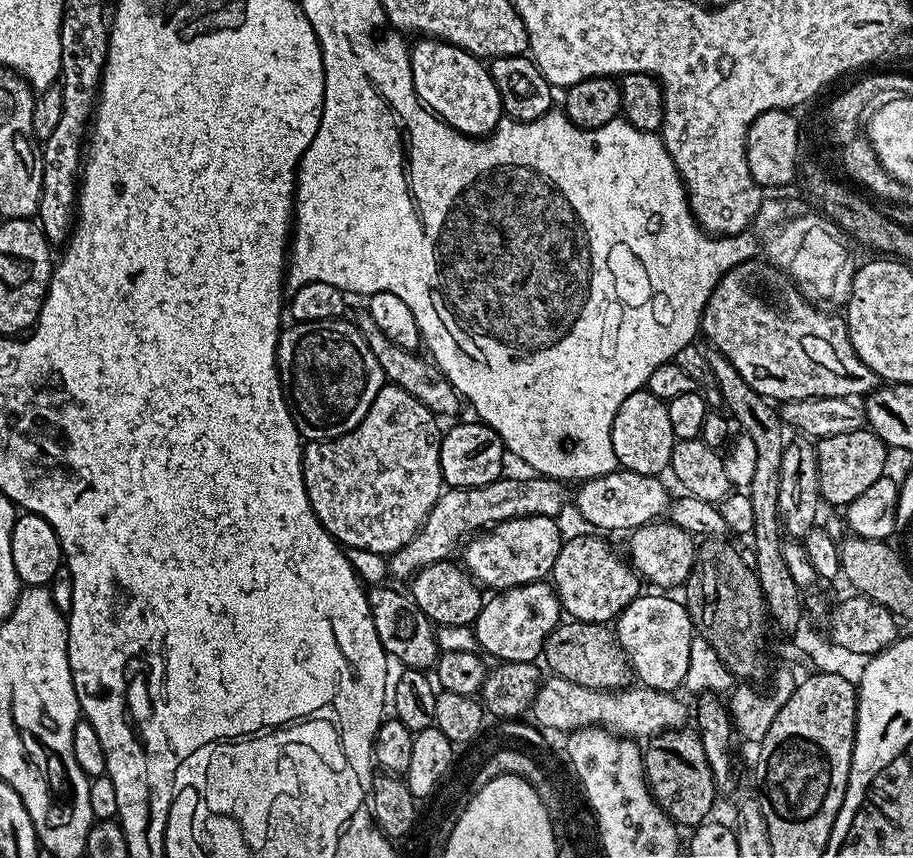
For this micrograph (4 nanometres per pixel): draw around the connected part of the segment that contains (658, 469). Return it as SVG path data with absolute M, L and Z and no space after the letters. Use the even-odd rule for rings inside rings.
M641 390L630 394L618 414L614 414L612 427L612 445L617 465L623 471L647 476L660 476L669 471L672 462L672 451L676 445L674 426L670 426L668 405L654 394Z

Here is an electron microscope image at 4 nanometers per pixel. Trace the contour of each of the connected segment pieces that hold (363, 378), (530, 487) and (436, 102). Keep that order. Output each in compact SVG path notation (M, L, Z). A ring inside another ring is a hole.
M347 319L319 320L305 324L289 323L280 333L280 341L276 347L276 365L280 371L280 385L284 388L284 397L301 437L305 441L333 440L346 434L364 421L374 398L378 398L378 390L386 381L382 374L382 366L378 366L378 358L370 354L370 346L362 338L355 323Z
M528 474L525 480L516 476L509 480L501 478L477 488L448 488L440 493L438 502L434 502L413 540L399 552L392 553L392 572L398 579L408 582L426 566L449 559L453 555L451 552L456 547L457 551L473 534L483 533L496 524L523 516L559 517L559 512L570 504L568 488L565 481L551 480L549 476L539 474Z
M420 38L417 41L410 48L412 77L414 90L425 108L431 108L463 136L483 138L494 131L502 119L502 109L498 86L494 86L494 78L485 61L445 40Z

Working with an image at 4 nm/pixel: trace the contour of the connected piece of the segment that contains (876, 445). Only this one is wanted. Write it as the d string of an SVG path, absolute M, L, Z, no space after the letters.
M867 427L854 430L850 434L834 434L830 438L816 440L814 447L818 462L820 495L825 505L846 506L854 502L858 494L866 494L866 489L874 486L874 482L884 476L883 466L886 464L889 447Z

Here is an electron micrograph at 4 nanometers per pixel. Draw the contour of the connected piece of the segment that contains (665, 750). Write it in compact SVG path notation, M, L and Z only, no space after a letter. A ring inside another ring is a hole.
M691 727L669 728L667 731L657 733L643 745L644 776L648 780L648 788L656 799L661 810L678 826L697 826L707 821L713 814L712 807L716 804L718 789L716 779L710 770L710 762L706 760L706 750L702 748L700 733Z

